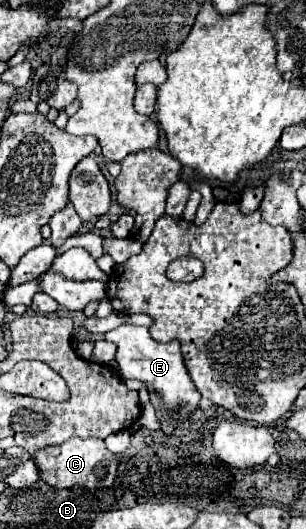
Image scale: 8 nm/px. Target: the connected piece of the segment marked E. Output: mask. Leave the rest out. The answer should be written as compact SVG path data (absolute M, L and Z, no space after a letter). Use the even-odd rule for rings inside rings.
M120 326L118 330L107 332L105 340L114 342L118 346L116 362L120 366L120 370L126 370L126 372L120 372L120 376L122 378L136 378L136 380L144 382L150 390L154 390L160 396L162 406L168 410L168 414L176 416L176 426L186 422L192 416L192 412L200 406L200 392L196 390L196 386L194 386L194 382L184 366L180 342L172 340L172 342L160 344L160 342L150 338L148 328L144 328L144 326L126 326L126 328ZM184 408L188 408L188 414L174 412L174 410L184 410Z

